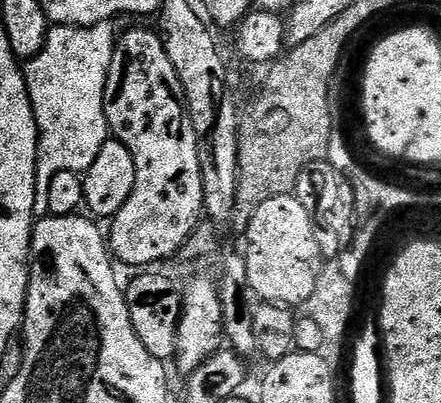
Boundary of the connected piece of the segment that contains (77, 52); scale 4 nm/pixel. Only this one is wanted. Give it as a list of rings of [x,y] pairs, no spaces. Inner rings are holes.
[[[110,21],[89,29],[52,25],[41,53],[23,66],[36,130],[40,132],[36,144],[37,194],[50,191],[50,179],[58,171],[87,173],[104,142],[109,140],[104,92],[118,40],[116,27]]]

